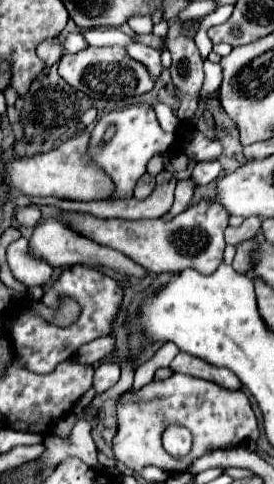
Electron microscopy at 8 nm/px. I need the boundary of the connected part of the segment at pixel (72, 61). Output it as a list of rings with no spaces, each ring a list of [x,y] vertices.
[[[87,46],[77,54],[63,54],[59,60],[59,76],[73,88],[101,100],[123,100],[129,96],[141,96],[153,88],[153,78],[147,68],[141,62],[129,58],[125,48],[121,46]]]

